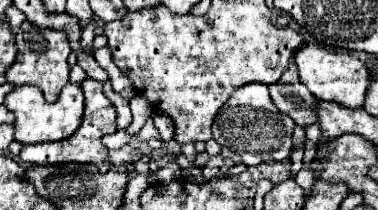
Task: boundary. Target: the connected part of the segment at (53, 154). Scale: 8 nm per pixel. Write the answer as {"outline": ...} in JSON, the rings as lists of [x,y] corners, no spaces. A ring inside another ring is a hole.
{"outline":[[[84,79],[82,81],[82,91],[84,91],[84,117],[80,127],[76,129],[74,135],[68,139],[62,139],[60,143],[38,143],[32,147],[22,147],[20,159],[24,163],[94,163],[100,169],[108,169],[108,149],[102,143],[104,135],[116,133],[116,109],[110,103],[110,99],[102,93],[102,83],[94,79]]]}

